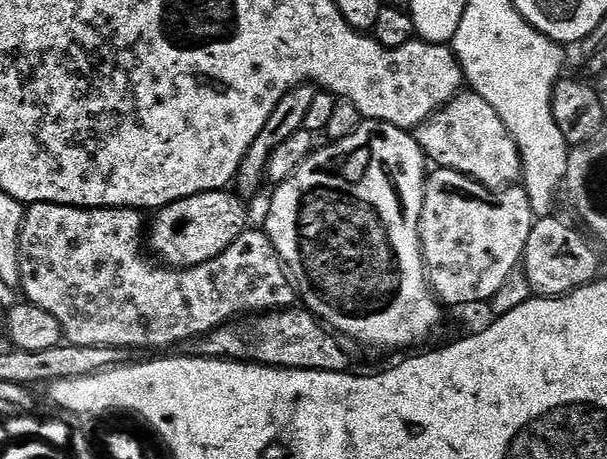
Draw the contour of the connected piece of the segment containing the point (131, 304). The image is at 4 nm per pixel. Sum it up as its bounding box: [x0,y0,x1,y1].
[18,203,296,351]

